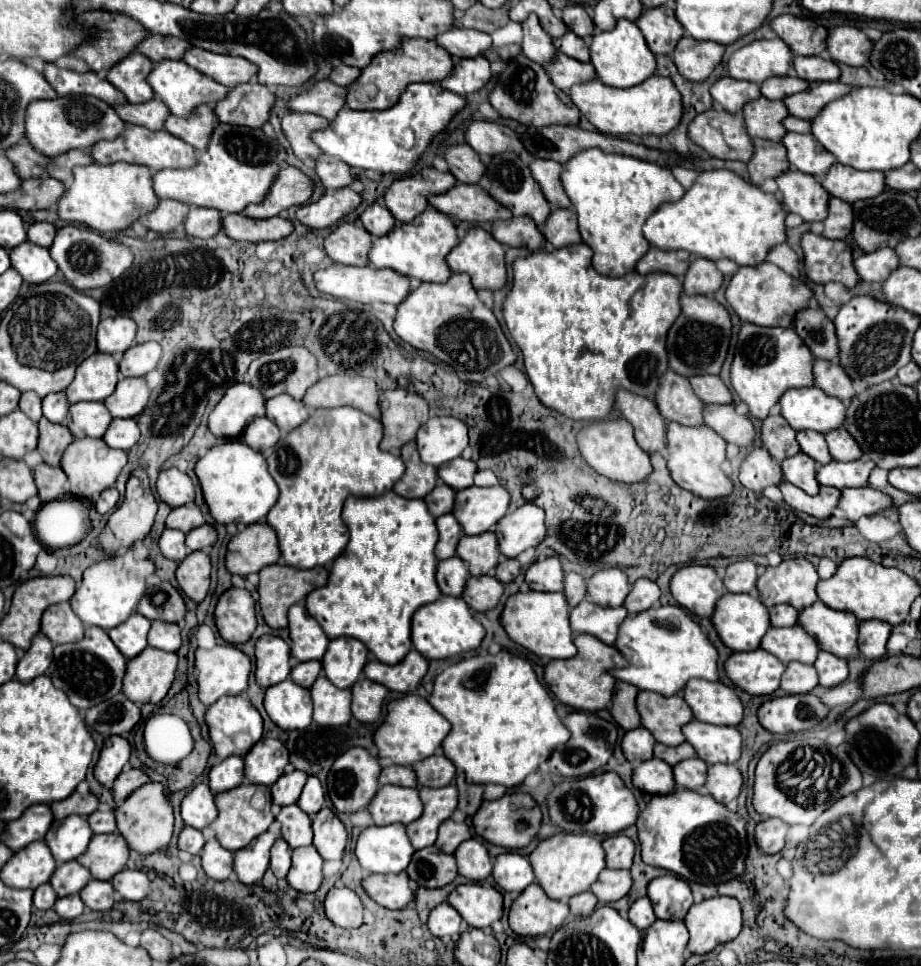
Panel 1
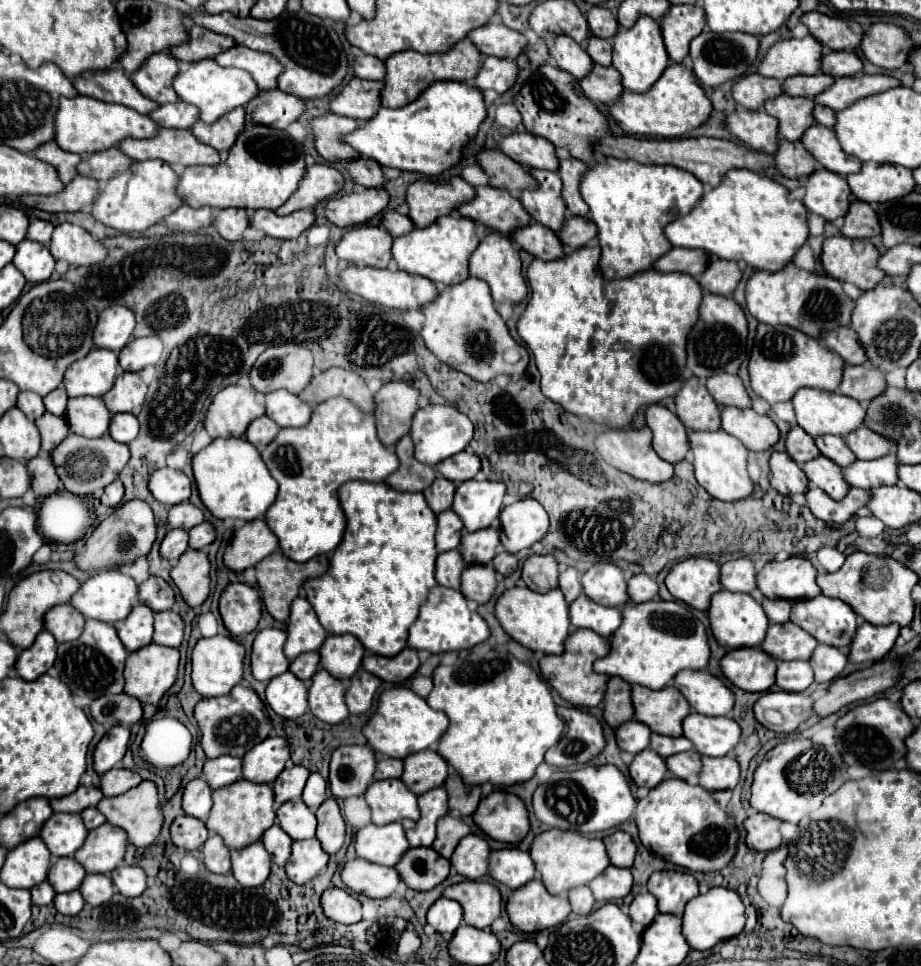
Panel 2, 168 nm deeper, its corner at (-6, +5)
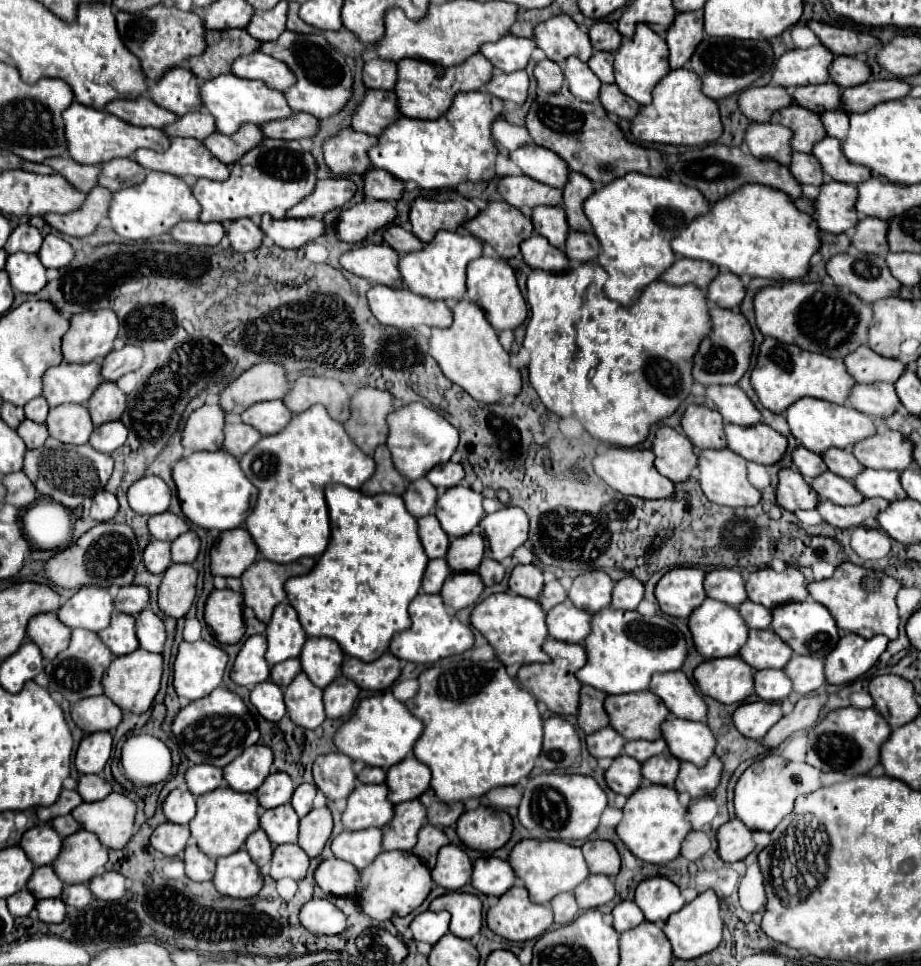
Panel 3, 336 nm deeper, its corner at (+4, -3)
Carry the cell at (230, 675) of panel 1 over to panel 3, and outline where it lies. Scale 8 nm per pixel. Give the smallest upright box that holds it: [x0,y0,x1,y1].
[173,640,227,702]

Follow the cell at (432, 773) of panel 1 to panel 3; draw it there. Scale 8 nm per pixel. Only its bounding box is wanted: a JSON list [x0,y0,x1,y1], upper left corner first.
[385,756,431,804]

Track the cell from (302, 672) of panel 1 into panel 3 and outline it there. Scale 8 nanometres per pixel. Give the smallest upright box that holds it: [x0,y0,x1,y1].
[271,658,301,688]

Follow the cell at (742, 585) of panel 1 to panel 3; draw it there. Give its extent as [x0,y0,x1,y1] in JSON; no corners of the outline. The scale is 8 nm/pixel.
[703,568,747,606]

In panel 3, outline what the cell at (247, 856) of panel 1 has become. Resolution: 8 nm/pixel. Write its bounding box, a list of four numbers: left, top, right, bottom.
[213,850,263,898]

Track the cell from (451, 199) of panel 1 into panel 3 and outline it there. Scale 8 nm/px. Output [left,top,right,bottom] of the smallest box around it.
[463,200,533,260]

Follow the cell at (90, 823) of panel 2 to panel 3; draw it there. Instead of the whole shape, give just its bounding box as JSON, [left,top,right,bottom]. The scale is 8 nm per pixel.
[51,814,81,838]

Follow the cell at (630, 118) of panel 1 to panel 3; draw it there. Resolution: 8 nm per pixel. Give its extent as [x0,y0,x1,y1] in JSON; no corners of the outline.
[631,70,723,146]

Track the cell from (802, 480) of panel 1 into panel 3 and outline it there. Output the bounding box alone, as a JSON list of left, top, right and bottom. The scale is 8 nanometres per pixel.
[811,472,863,506]

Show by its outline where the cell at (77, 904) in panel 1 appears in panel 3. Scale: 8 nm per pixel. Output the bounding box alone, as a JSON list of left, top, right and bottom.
[35,898,65,924]

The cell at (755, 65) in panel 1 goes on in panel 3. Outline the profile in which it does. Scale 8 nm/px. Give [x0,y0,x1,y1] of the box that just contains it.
[773,44,833,88]

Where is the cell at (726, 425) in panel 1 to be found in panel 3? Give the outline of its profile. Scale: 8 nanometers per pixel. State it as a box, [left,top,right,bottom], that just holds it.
[725,422,787,466]

